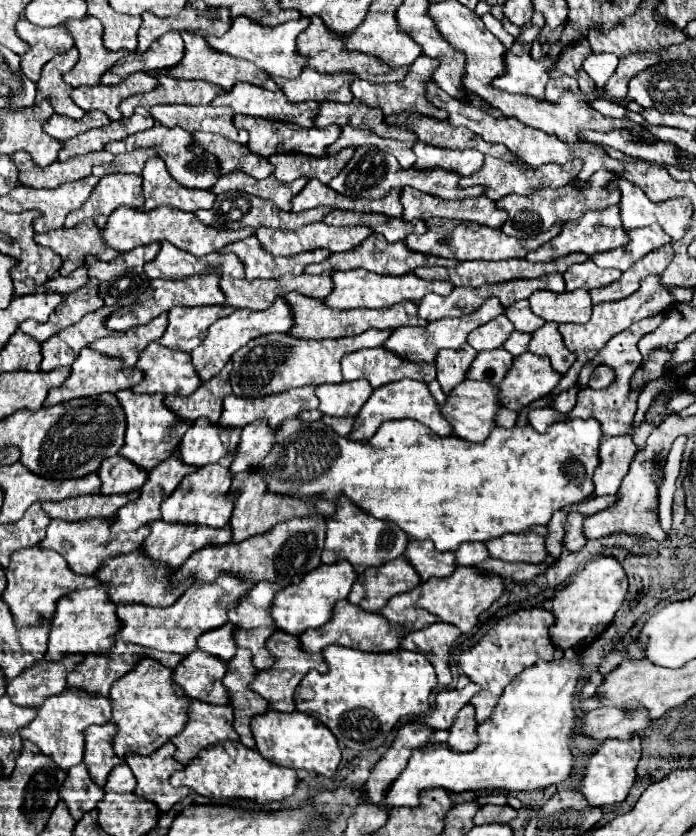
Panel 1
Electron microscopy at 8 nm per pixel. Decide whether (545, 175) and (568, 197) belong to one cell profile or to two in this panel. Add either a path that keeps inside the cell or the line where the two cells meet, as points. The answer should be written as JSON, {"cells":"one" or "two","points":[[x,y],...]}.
{"cells":"two","points":[[496,203],[500,198],[510,194],[529,196],[538,190],[542,190],[542,188],[558,189],[571,183]]}

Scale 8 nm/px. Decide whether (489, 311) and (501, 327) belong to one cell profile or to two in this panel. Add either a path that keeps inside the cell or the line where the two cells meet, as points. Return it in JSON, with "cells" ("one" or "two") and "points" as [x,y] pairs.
{"cells":"two","points":[[467,343],[468,336],[472,330],[487,324],[490,320],[500,316],[500,314],[505,314]]}

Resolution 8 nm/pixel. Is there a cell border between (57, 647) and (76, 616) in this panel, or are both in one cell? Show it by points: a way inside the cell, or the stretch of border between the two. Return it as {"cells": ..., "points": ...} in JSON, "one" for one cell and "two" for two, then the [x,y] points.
{"cells":"one","points":[[69,633]]}

